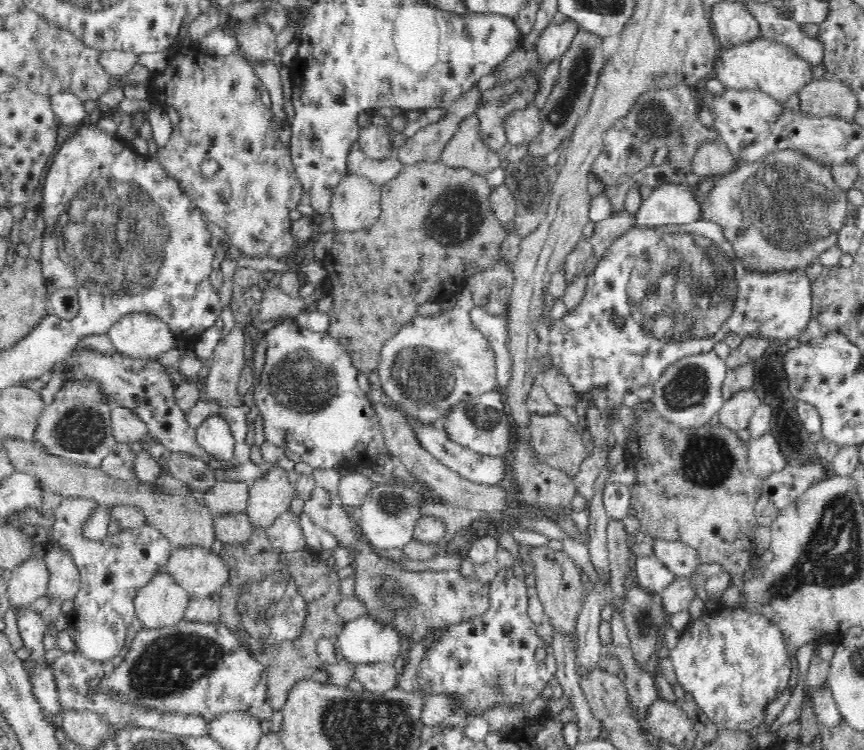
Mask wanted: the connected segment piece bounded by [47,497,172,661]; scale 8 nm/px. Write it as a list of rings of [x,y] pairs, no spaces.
[[[66,497],[55,512],[56,524],[47,536],[56,538],[80,568],[82,584],[73,599],[75,608],[69,615],[67,631],[76,650],[93,661],[112,659],[124,648],[126,629],[135,616],[135,599],[141,589],[164,572],[172,545],[155,527],[144,525],[114,535],[102,541],[83,538],[83,526],[99,505],[83,497]]]

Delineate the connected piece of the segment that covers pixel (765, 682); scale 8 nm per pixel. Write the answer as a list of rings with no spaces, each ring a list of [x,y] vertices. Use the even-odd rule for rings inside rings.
[[[734,611],[714,616],[703,615],[698,622],[690,622],[688,629],[679,635],[677,645],[670,651],[677,680],[691,693],[703,714],[717,726],[760,730],[769,704],[778,698],[790,680],[790,657],[781,630],[758,614]]]

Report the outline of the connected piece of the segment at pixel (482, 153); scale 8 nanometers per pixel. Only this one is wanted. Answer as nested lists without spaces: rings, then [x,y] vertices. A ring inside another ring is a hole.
[[[476,114],[462,122],[460,130],[448,141],[442,151],[440,161],[453,169],[469,169],[470,172],[476,172],[476,164],[478,164],[480,176],[484,177],[484,172],[498,168],[501,161],[498,160],[496,152],[480,138],[478,122]],[[490,158],[492,158],[492,164],[490,164]]]

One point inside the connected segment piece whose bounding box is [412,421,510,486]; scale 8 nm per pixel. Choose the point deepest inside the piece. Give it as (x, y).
(482, 469)

